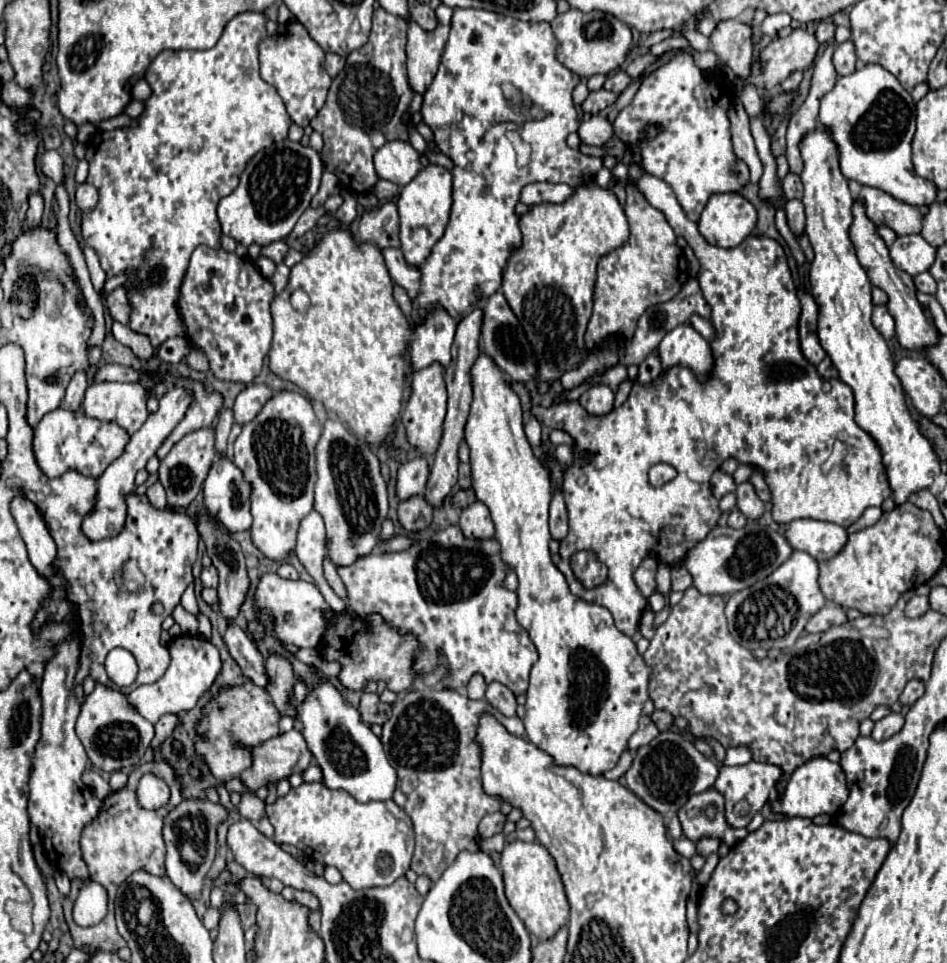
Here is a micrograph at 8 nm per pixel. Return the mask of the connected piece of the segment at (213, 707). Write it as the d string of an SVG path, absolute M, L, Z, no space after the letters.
M250 680L240 686L224 686L202 708L202 718L196 722L196 754L206 762L214 778L224 784L230 778L238 778L252 766L252 746L260 746L262 742L278 736L278 720L280 714L264 688Z

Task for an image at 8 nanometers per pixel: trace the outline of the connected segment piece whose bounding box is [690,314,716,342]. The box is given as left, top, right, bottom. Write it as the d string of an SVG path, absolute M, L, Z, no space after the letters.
M692 316L690 318L690 324L708 340L708 342L712 342L714 338L716 338L716 330L714 330L714 326L710 324L710 320L704 320L704 318L700 318L700 316Z

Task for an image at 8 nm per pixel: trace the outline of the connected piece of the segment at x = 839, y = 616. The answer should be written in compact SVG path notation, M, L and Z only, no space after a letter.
M826 604L824 608L820 608L812 618L810 622L806 624L804 628L804 634L810 634L810 632L826 632L828 628L832 626L840 626L846 622L846 612L842 606L838 604Z

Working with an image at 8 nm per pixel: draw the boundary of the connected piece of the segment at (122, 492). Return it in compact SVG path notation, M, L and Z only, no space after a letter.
M172 386L166 390L164 396L160 396L158 400L158 410L148 414L148 420L140 426L140 430L136 430L122 456L116 458L106 470L104 474L98 478L98 500L94 510L84 518L82 522L82 530L90 540L104 540L104 538L112 538L114 534L118 534L118 530L122 530L124 520L126 520L126 494L130 494L134 490L134 476L138 470L142 470L146 466L146 462L156 454L156 450L162 446L162 442L170 436L170 432L174 430L174 426L184 418L186 410L192 404L192 392L188 388L182 386Z

